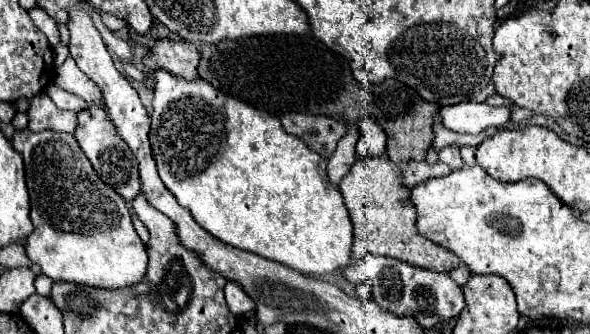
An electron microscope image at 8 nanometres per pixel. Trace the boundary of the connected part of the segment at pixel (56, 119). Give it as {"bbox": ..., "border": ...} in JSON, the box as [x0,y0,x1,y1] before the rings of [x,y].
{"bbox":[28,100,76,132],"border":[[[32,100],[28,110],[28,128],[34,132],[42,130],[62,130],[62,132],[74,132],[76,130],[76,114],[72,112],[60,112],[52,100]]]}

